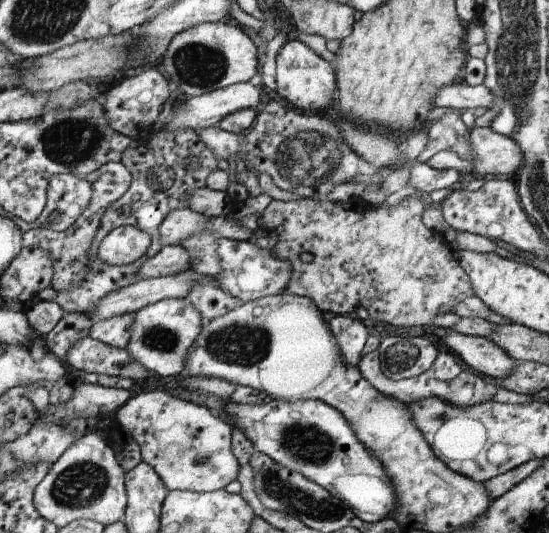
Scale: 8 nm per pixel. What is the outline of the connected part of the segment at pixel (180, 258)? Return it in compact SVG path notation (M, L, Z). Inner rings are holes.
M165 243L157 255L143 263L136 276L145 280L182 273L192 268L191 261L190 252L185 247Z

